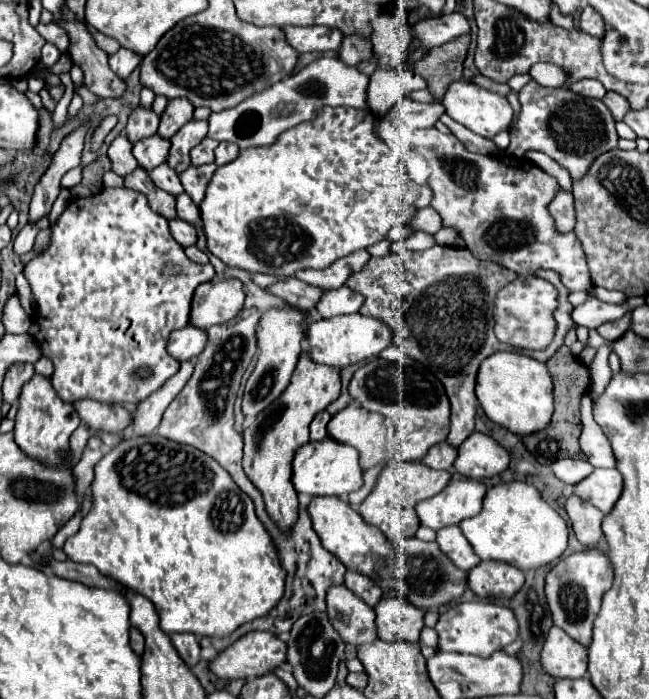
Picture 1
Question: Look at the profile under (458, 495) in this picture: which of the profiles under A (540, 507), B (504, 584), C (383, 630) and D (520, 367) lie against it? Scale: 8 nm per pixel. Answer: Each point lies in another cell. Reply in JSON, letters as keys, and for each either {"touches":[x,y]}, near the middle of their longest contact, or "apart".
{"A":{"touches":[478,512]},"B":"apart","C":"apart","D":"apart"}

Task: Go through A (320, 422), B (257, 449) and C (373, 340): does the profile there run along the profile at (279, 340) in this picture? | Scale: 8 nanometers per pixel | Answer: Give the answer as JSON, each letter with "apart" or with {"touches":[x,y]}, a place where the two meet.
{"A":"apart","B":{"touches":[286,386]},"C":{"touches":[305,331]}}

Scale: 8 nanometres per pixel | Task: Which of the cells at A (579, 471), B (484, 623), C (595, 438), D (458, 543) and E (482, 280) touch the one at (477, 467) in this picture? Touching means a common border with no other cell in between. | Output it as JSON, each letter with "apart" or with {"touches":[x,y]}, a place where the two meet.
{"A":"apart","B":"apart","C":"apart","D":"apart","E":{"touches":[464,440]}}

